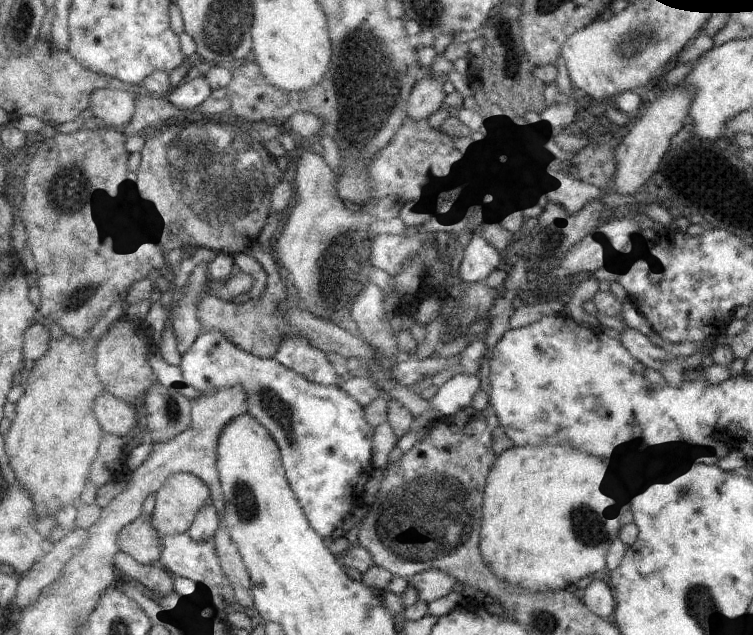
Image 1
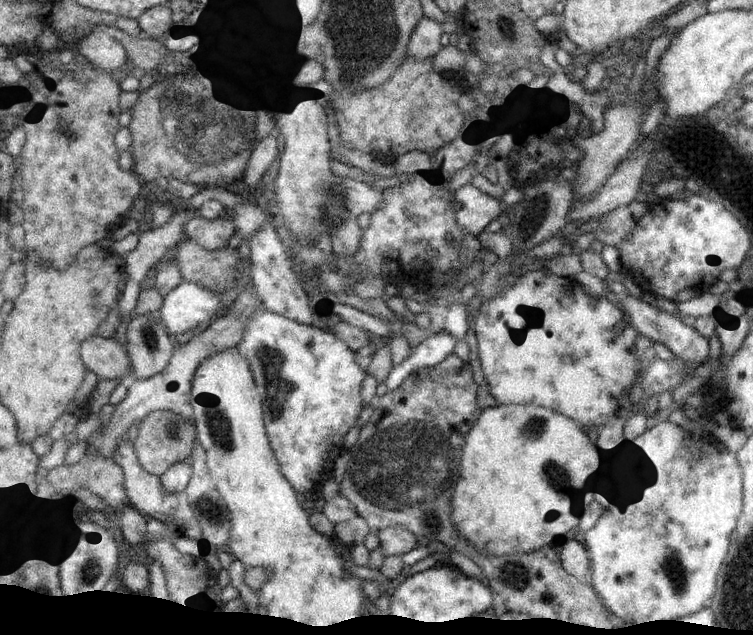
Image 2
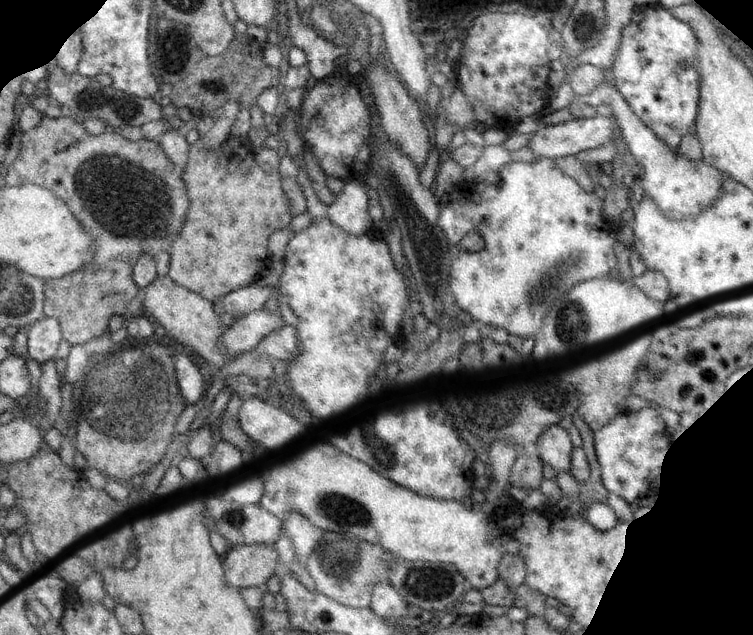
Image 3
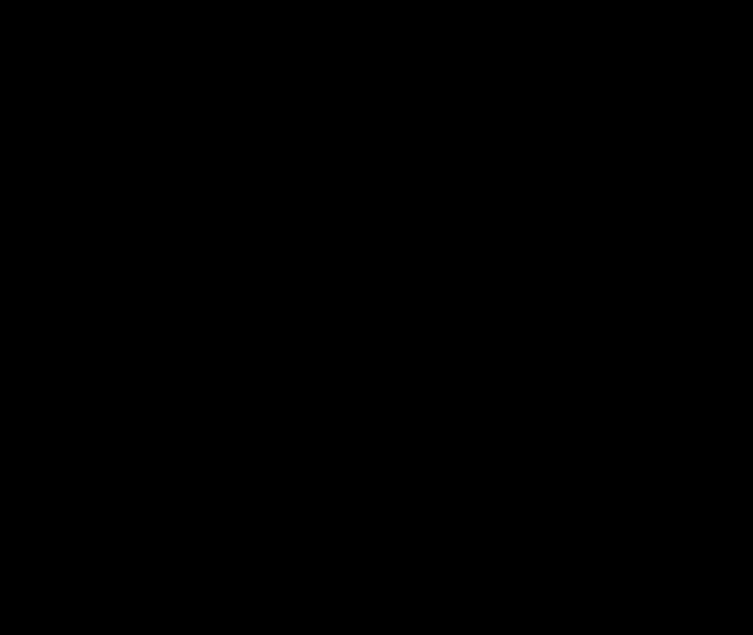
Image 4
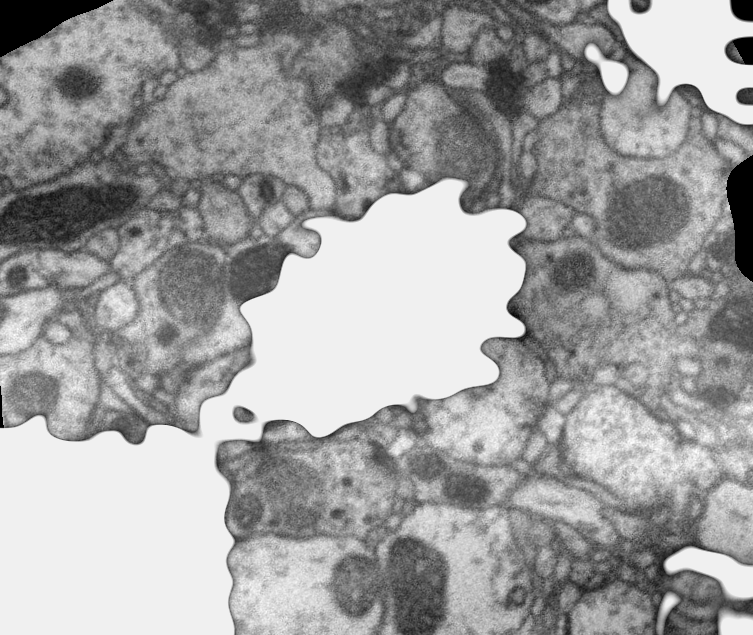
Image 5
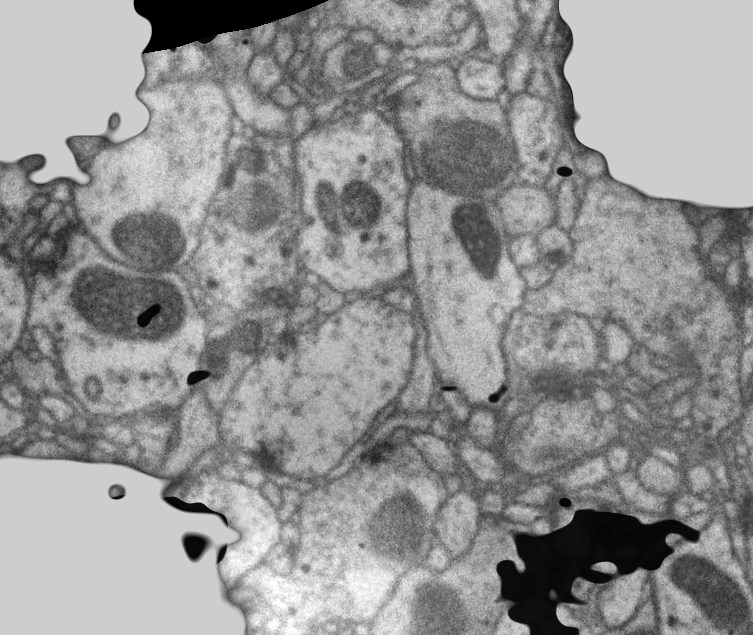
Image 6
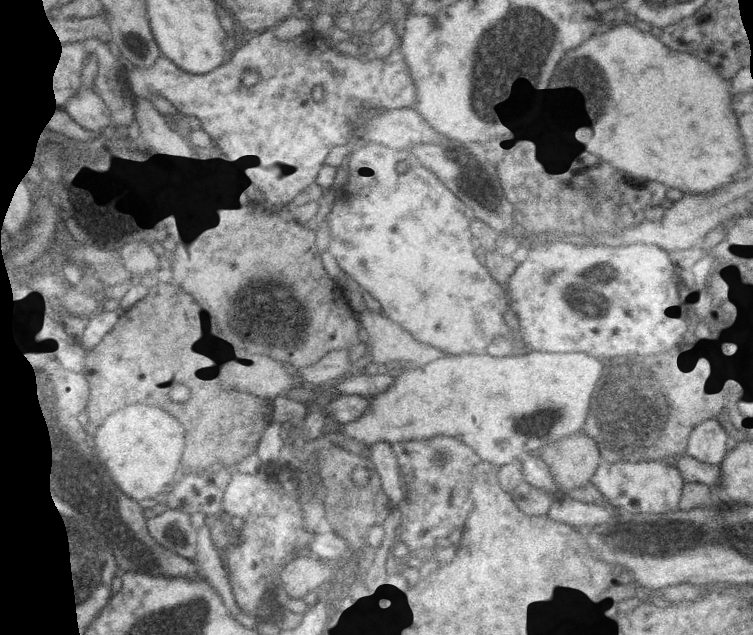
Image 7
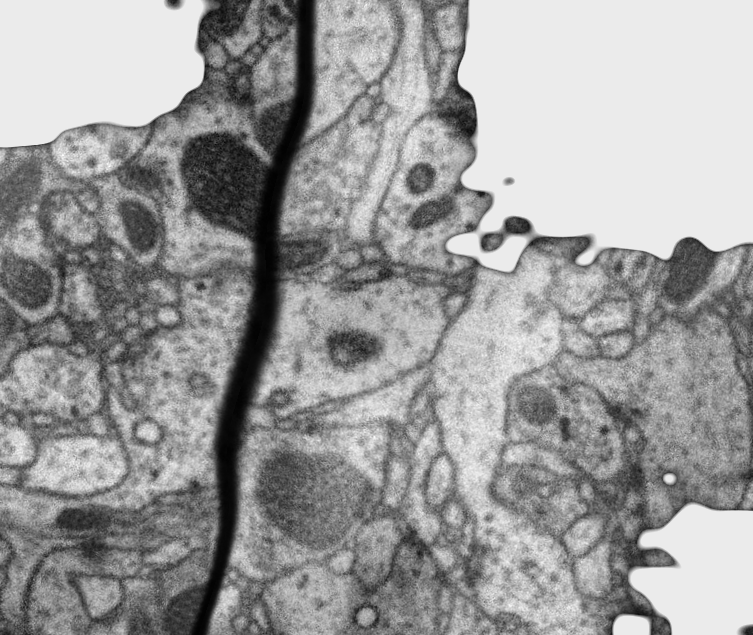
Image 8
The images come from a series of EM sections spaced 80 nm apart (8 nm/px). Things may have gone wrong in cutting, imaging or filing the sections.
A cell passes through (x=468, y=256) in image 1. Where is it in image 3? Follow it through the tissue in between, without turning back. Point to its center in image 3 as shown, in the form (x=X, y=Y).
(x=350, y=210)

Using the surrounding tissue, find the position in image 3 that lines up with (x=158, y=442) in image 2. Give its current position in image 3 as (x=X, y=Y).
(x=341, y=580)

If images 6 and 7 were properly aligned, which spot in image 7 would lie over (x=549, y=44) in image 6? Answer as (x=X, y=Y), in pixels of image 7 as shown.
(x=735, y=507)

